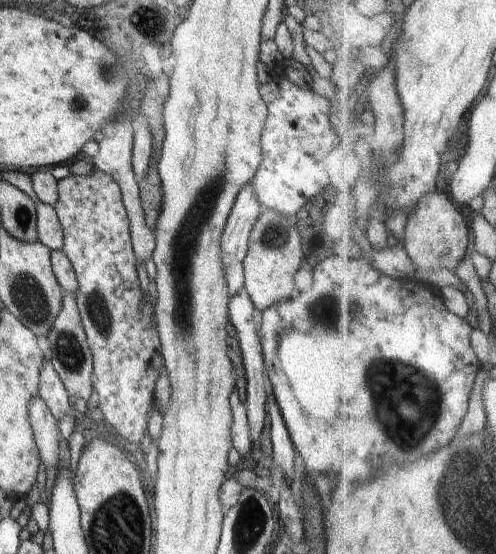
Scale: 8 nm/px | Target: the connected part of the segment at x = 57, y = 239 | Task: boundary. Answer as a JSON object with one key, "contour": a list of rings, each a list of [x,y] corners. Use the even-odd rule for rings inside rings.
{"contour":[[[35,202],[38,241],[49,250],[64,250],[64,234],[54,207],[44,202]]]}

